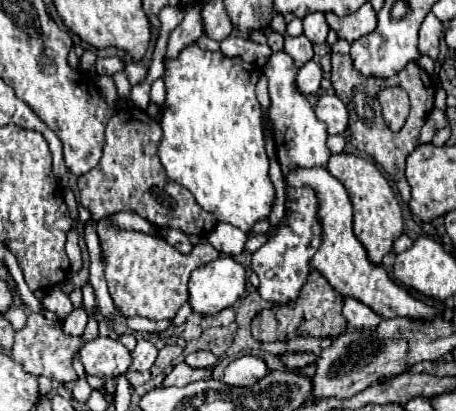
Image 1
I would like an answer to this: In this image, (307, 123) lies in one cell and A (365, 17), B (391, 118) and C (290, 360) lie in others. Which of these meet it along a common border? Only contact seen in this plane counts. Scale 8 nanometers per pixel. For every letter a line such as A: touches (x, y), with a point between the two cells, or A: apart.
A: apart
B: apart
C: apart

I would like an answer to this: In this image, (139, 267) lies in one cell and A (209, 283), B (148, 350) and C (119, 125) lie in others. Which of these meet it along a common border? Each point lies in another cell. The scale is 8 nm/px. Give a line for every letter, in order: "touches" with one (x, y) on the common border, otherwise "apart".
A: touches (192, 271)
B: apart
C: touches (104, 217)

